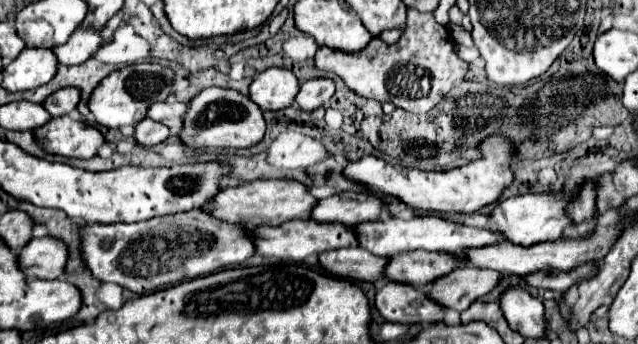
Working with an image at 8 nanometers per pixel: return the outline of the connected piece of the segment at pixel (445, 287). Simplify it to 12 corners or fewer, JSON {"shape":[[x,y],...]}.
{"shape":[[463,266],[437,278],[429,298],[463,312],[503,274]]}

